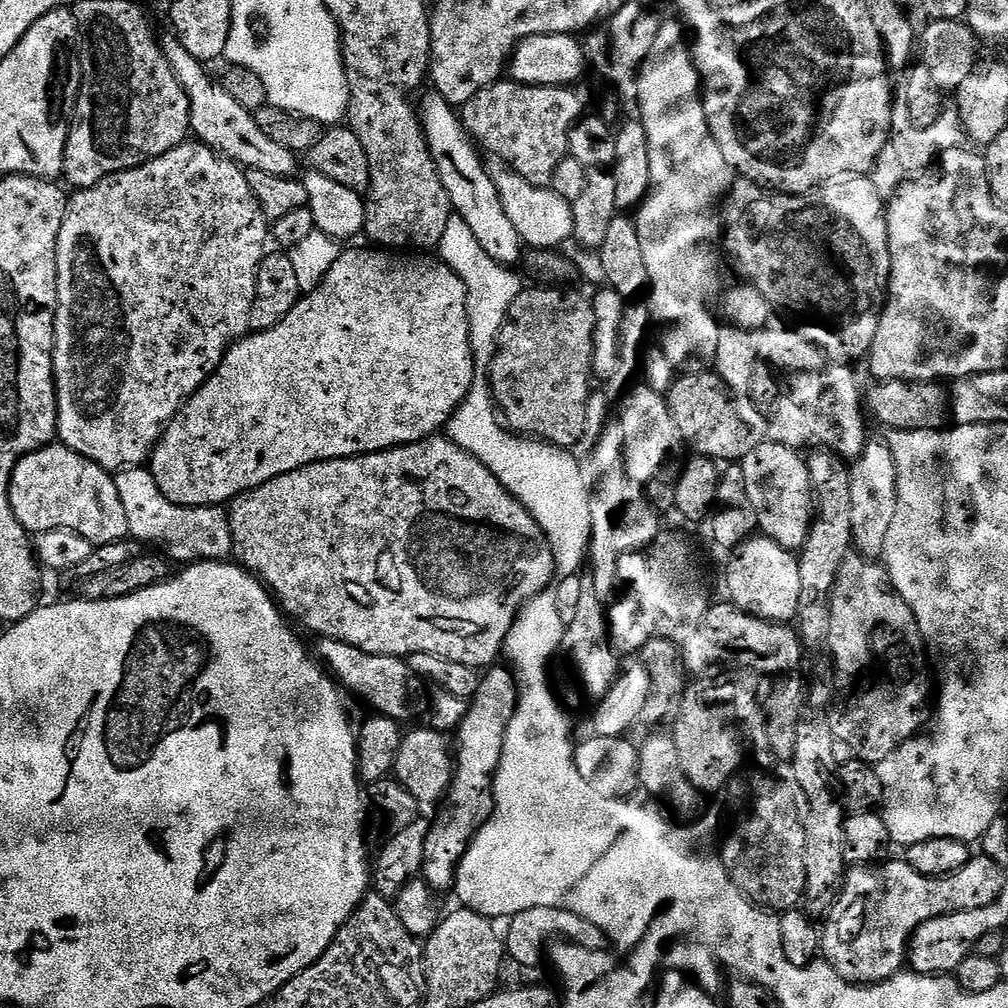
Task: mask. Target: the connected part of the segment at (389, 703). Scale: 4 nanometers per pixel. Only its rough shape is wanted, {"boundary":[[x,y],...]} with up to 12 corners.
{"boundary":[[319,637],[315,659],[373,713],[415,714],[407,659]]}

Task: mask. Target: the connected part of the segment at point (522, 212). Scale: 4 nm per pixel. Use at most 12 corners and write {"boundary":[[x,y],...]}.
{"boundary":[[496,157],[486,167],[527,247],[573,237],[569,201]]}

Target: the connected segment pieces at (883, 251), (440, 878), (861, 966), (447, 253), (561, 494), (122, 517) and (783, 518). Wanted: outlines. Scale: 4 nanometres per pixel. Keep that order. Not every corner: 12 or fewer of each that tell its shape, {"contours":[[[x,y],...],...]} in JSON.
{"contours":[[[871,175],[799,194],[733,179],[722,248],[829,360],[886,299]],[[492,666],[454,732],[422,878],[443,894],[492,816],[516,678]],[[983,854],[948,876],[903,859],[849,867],[819,951],[847,984],[905,967],[919,924],[986,906]],[[452,215],[438,245],[466,288],[470,346],[487,369],[522,283]],[[484,378],[446,435],[510,490],[577,575],[591,518],[573,453],[505,427]],[[59,442],[14,466],[30,534],[128,536],[113,473]],[[769,438],[742,463],[763,535],[803,548],[814,515],[805,457]]]}

